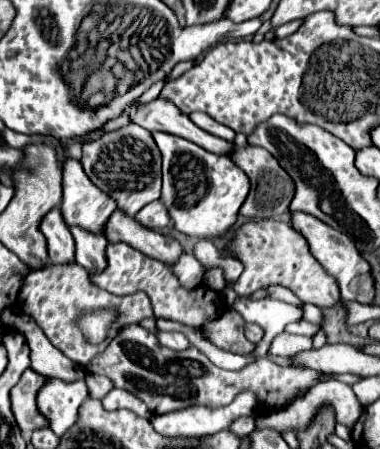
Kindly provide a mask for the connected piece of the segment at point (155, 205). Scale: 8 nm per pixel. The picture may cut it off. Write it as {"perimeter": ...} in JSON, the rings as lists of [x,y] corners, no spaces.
{"perimeter":[[[153,201],[151,205],[145,205],[137,215],[135,219],[145,225],[145,227],[151,227],[151,229],[163,229],[169,225],[169,215],[167,215],[167,209],[161,201]]]}

